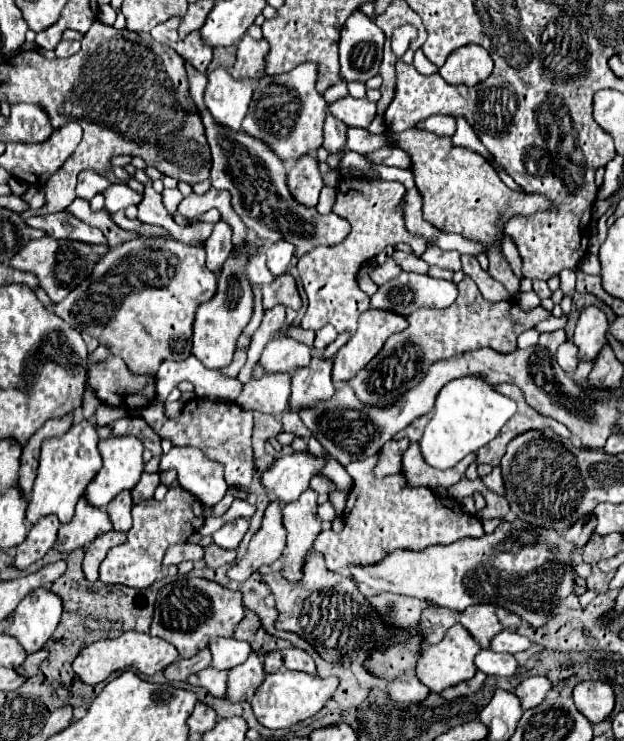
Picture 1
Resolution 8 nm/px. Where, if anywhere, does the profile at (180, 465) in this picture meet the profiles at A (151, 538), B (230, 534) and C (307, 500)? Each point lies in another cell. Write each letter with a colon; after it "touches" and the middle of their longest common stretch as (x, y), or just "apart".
A: touches (192, 494)
B: apart
C: apart

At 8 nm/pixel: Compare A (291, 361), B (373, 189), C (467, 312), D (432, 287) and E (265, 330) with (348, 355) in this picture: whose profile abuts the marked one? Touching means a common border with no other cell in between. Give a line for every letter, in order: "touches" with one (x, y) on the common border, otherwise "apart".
A: apart
B: touches (358, 321)
C: touches (379, 350)
D: touches (389, 311)
E: apart

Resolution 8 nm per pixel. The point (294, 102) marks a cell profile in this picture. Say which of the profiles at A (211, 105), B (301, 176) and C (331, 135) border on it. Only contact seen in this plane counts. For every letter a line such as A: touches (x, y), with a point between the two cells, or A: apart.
A: touches (248, 105)
B: touches (305, 154)
C: touches (323, 129)

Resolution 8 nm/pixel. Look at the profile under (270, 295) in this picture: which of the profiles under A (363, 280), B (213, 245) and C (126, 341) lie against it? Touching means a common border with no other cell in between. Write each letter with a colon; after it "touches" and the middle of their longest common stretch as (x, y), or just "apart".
A: apart
B: apart
C: apart

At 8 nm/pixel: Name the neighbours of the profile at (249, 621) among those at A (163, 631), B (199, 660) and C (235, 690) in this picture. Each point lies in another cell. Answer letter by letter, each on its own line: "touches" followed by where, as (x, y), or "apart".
A: touches (239, 622)
B: apart
C: touches (257, 653)

